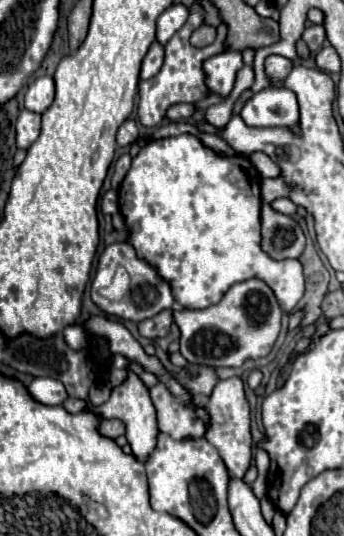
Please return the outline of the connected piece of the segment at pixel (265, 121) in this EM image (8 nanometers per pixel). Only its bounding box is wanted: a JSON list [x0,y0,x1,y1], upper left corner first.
[241,87,299,127]

